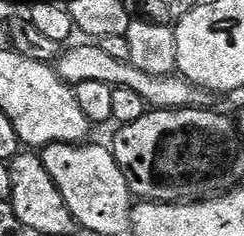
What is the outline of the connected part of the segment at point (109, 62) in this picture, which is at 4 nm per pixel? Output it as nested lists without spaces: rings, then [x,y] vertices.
[[[87,41],[84,44],[84,47],[68,46],[59,56],[57,70],[63,82],[74,85],[85,81],[101,81],[101,85],[109,85],[111,88],[134,89],[151,109],[202,108],[204,106],[204,92],[178,74],[150,75],[141,73],[141,69],[134,67],[130,61],[116,61],[112,56],[106,55],[94,42]]]

